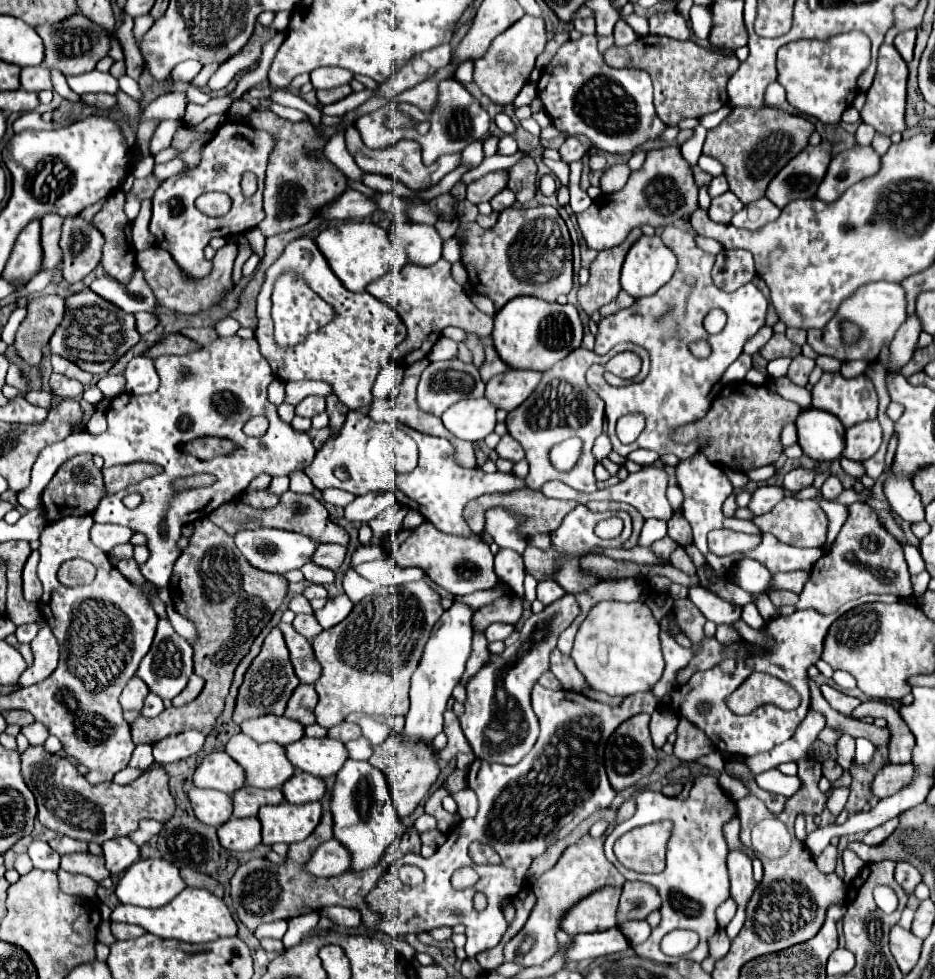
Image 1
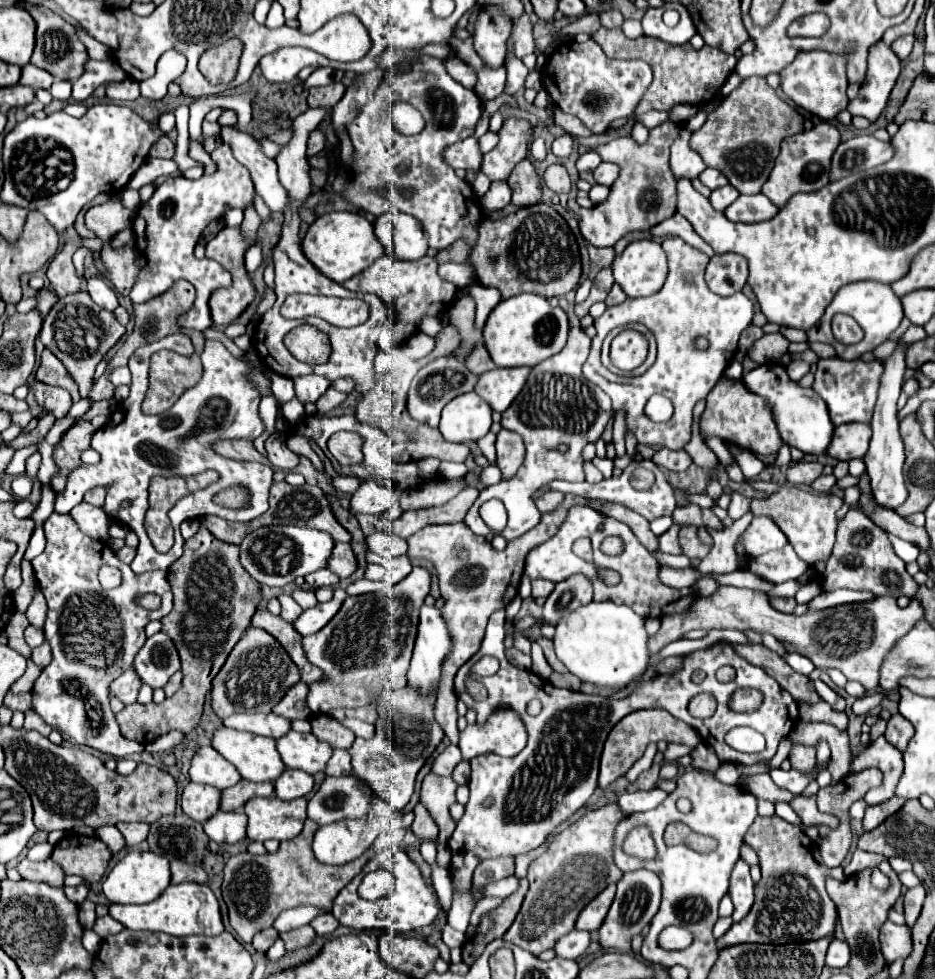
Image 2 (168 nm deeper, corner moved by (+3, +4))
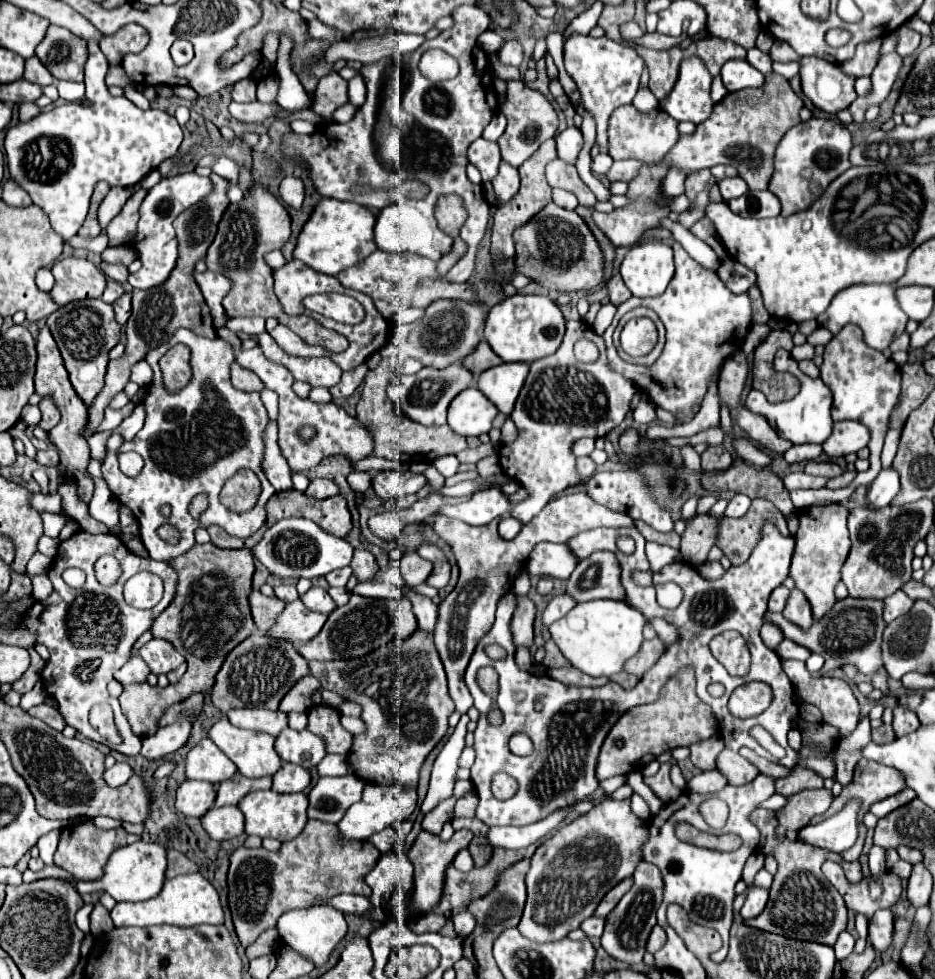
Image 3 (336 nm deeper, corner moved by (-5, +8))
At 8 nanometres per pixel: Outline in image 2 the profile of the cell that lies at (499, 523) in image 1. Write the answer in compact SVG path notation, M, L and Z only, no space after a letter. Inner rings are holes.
M574 327L568 335L566 347L558 355L542 361L530 371L526 387L520 391L518 399L514 399L514 403L502 413L502 427L516 431L524 439L526 459L512 479L486 487L466 513L464 523L476 535L500 535L506 541L512 541L538 525L541 513L536 509L532 495L540 487L544 487L552 479L584 481L582 449L586 447L586 443L598 441L604 427L612 419L610 397L600 387L588 383L582 377L582 365L588 353L590 337L586 337L580 327ZM492 497L500 499L508 511L508 525L502 531L492 531L478 515L478 507Z

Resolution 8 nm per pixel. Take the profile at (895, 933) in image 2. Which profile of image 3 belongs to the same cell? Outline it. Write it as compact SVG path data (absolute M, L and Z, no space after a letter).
M888 909L876 911L870 917L868 939L878 951L884 951L892 943L892 913Z

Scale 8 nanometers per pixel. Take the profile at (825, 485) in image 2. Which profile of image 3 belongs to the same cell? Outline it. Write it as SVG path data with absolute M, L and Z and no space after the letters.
M796 471L796 473L788 473L782 481L784 481L786 489L792 491L792 489L820 489L820 487L824 487L824 483L828 479L826 477L814 477L814 475L808 475L804 471Z

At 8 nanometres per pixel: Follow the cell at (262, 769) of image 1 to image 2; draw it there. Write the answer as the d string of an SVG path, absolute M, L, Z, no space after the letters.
M220 727L214 733L212 747L226 757L244 779L250 781L276 781L286 765L280 759L276 741L270 737L258 737L246 731Z

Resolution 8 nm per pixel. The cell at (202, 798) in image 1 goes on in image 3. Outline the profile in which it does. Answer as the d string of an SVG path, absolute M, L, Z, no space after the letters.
M184 781L176 791L176 809L188 817L202 817L214 805L216 789L208 781Z

